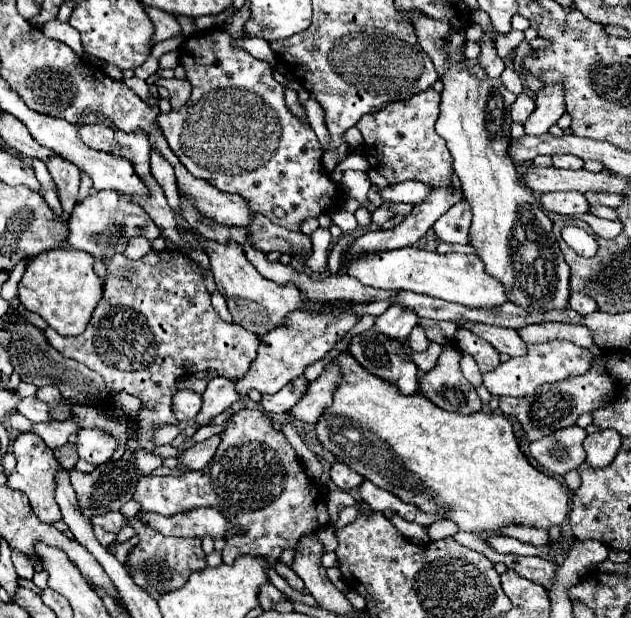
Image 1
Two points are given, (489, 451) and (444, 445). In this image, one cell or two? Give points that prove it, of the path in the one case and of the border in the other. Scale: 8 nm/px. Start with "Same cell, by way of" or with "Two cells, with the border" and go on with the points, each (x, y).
Same cell, by way of (477, 468)

